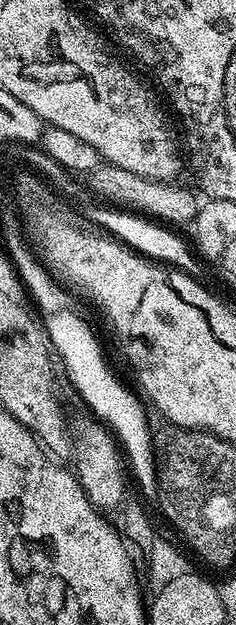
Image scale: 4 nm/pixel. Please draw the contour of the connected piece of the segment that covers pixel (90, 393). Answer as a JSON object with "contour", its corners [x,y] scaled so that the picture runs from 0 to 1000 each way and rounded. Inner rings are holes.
{"contour":[[[309,493],[191,502],[186,526],[242,573],[254,574],[301,613],[394,666],[453,680],[496,699],[542,736],[547,749],[597,779],[606,800],[657,803],[665,795],[661,750],[648,746],[644,706],[631,696],[614,646],[585,638],[470,594],[432,555],[369,514],[314,501]]]}

